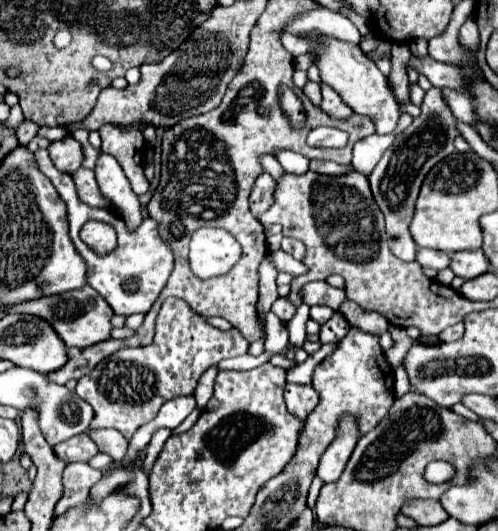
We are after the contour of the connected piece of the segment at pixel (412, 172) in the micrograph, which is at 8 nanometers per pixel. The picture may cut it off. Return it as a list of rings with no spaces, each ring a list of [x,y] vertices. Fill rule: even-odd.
[[[432,88],[424,96],[422,114],[404,132],[400,132],[396,136],[394,144],[382,154],[380,162],[368,176],[374,200],[386,218],[386,234],[388,234],[390,250],[396,258],[400,258],[404,262],[414,262],[416,252],[418,252],[418,246],[412,240],[408,226],[414,216],[414,204],[416,204],[422,180],[426,178],[426,174],[430,172],[430,168],[434,164],[438,164],[440,160],[444,160],[446,156],[450,156],[454,152],[456,136],[458,136],[456,118],[450,112],[450,108],[446,106],[446,102],[442,100],[442,90]]]

